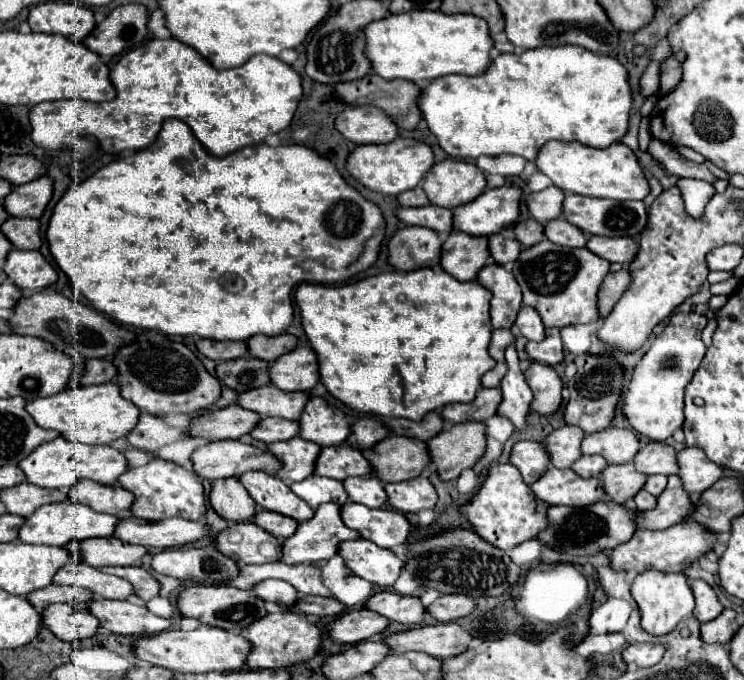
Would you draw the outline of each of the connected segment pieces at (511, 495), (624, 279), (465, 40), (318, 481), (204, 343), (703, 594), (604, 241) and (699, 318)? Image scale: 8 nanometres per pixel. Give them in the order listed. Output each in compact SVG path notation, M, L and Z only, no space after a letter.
M512 463L492 465L478 493L470 499L470 503L460 507L460 513L468 519L474 533L478 533L484 541L494 547L508 551L522 541L534 537L534 533L546 527L546 511L550 505L542 505L542 501L534 501L530 487L522 481L522 475Z
M626 269L606 275L598 291L598 315L600 317L606 317L612 311L612 307L620 301L622 293L626 291L628 283L630 283L630 273Z
M406 11L398 15L386 15L378 21L372 21L364 29L366 47L364 53L370 57L372 71L382 79L406 79L406 81L432 81L444 75L480 75L490 63L492 37L488 35L486 21L474 15L444 15L442 11Z
M310 475L300 483L292 483L290 489L300 499L304 499L312 509L318 509L318 505L330 503L330 501L338 503L338 505L344 505L348 501L346 491L342 489L342 483L334 481L330 477L314 477L314 475Z
M198 339L196 341L196 349L206 355L208 359L220 361L220 359L238 359L242 355L246 355L246 343L244 341L210 341L210 339Z
M696 579L696 581L690 581L690 589L694 593L694 599L696 599L696 609L694 609L694 617L700 621L700 623L706 623L706 621L712 621L716 619L720 613L722 613L722 605L716 597L716 593L712 591L712 587L702 581L702 579Z
M590 237L586 243L588 251L594 251L598 257L606 261L630 263L638 251L638 243L634 237Z
M676 313L670 317L664 333L654 339L648 353L640 359L628 389L622 397L620 409L630 427L652 441L666 441L684 423L684 389L704 359L706 345L700 339L706 327L706 317L698 313Z

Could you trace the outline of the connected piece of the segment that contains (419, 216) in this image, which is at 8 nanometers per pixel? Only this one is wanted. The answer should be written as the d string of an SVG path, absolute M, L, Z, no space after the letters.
M424 205L414 209L398 207L396 217L406 225L428 227L432 231L450 231L450 223L452 223L452 211L436 207L436 205Z

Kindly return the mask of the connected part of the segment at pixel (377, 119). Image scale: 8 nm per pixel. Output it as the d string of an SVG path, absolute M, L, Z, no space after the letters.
M348 105L334 121L334 127L344 139L366 145L366 143L390 143L398 137L398 127L372 105Z

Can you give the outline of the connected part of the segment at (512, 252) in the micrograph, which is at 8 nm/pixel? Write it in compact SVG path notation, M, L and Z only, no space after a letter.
M496 233L496 235L488 237L488 251L490 251L490 257L494 259L494 263L508 265L518 259L520 245L514 241L512 235Z

